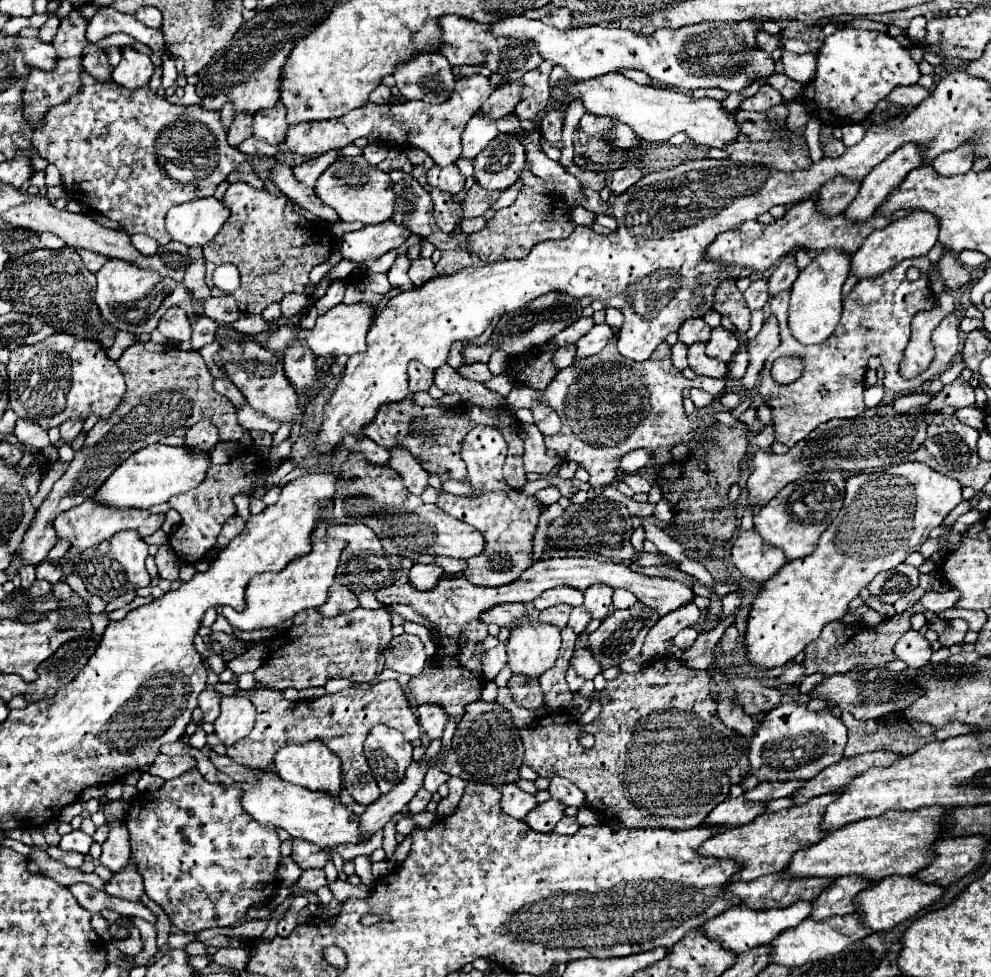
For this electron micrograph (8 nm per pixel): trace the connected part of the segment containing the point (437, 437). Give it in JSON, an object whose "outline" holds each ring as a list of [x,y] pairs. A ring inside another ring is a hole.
{"outline":[[[406,397],[406,401],[382,405],[378,409],[376,417],[368,425],[362,427],[362,433],[386,449],[390,449],[394,445],[408,449],[426,471],[438,473],[442,481],[446,481],[446,479],[462,481],[462,477],[466,475],[466,465],[460,457],[462,439],[472,427],[482,425],[482,423],[494,425],[504,435],[504,439],[508,443],[508,459],[504,463],[504,479],[506,479],[506,483],[510,483],[516,489],[522,487],[526,483],[526,477],[522,471],[522,451],[524,451],[522,439],[518,435],[518,421],[510,415],[510,411],[506,407],[478,409],[474,405],[462,405],[462,403],[454,405],[454,407],[444,407],[444,405],[418,407],[412,403],[412,397]]]}

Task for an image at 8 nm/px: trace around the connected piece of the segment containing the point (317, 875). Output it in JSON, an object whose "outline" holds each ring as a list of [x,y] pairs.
{"outline":[[[306,869],[294,887],[308,889],[308,891],[316,891],[316,889],[322,887],[322,885],[326,885],[326,875],[324,875],[324,871],[322,871],[322,869]]]}

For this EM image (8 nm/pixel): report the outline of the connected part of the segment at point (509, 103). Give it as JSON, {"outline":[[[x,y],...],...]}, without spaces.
{"outline":[[[510,83],[510,85],[506,85],[506,87],[502,87],[502,89],[496,89],[496,91],[484,101],[484,105],[480,107],[478,113],[486,113],[488,119],[496,121],[496,119],[502,119],[504,115],[512,113],[514,107],[516,107],[516,103],[518,103],[520,99],[522,99],[522,97],[520,97],[520,85]]]}

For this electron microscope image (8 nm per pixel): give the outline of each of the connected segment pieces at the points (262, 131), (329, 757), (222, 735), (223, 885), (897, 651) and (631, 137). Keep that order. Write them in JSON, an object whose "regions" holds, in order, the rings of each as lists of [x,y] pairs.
{"regions":[[[[280,101],[272,109],[262,109],[262,113],[254,113],[254,137],[268,143],[282,143],[288,129],[284,115],[286,109]]],[[[302,743],[302,745],[286,745],[284,749],[280,749],[274,757],[274,769],[276,773],[296,785],[302,785],[306,789],[312,791],[320,791],[320,793],[330,793],[332,797],[340,795],[342,789],[342,779],[340,779],[340,761],[334,753],[330,753],[330,749],[326,749],[326,745],[322,743]]],[[[220,695],[220,715],[214,721],[214,733],[218,739],[230,747],[244,739],[256,719],[256,707],[244,695]]],[[[198,767],[144,794],[140,805],[128,811],[126,827],[130,831],[132,859],[144,879],[146,895],[186,933],[240,923],[248,907],[270,899],[276,891],[276,867],[280,863],[280,839],[276,829],[272,825],[258,825],[242,809],[238,789],[208,783]]],[[[914,629],[906,631],[894,647],[894,659],[904,661],[910,669],[918,669],[926,665],[930,661],[930,655],[932,655],[930,643],[926,641],[924,635],[920,635]]],[[[614,123],[614,133],[610,133],[610,143],[614,143],[620,149],[630,149],[638,145],[638,137],[628,125]]]]}

